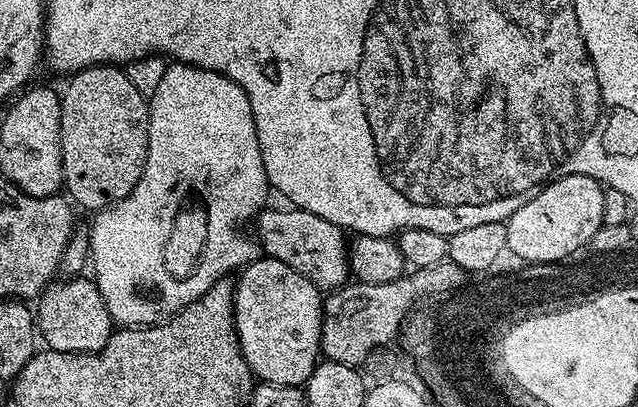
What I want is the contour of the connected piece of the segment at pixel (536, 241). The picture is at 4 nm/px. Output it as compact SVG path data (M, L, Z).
M560 176L557 180L550 181L545 188L536 194L520 210L511 214L505 221L508 230L507 249L522 259L522 262L533 264L548 264L554 261L565 261L577 253L581 253L586 245L599 235L602 228L602 215L604 214L604 188L599 181L587 176Z

